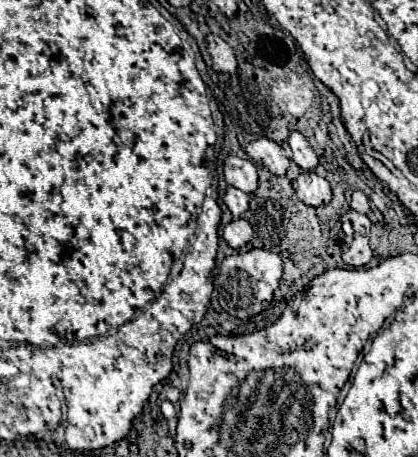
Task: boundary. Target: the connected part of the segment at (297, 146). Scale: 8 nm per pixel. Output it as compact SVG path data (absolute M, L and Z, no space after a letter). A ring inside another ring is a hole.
M291 131L291 135L289 135L289 147L291 147L291 151L293 151L293 161L301 167L301 169L305 169L305 171L311 171L311 169L315 169L317 167L317 155L315 155L315 151L311 149L311 145L307 143L307 139L299 133L299 131Z

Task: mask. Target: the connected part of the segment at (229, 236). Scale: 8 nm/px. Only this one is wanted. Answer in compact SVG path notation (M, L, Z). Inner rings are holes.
M237 219L237 221L231 221L225 229L223 229L223 239L229 243L229 247L233 249L241 249L243 245L249 243L253 235L253 229L251 225L245 221L245 219Z

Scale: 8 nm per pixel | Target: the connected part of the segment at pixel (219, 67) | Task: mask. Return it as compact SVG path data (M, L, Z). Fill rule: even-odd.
M207 35L207 45L209 45L209 55L213 59L213 69L215 71L233 73L237 69L233 49L219 35Z

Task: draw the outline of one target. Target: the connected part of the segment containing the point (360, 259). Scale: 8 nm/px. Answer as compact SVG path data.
M355 235L353 245L347 249L347 253L343 255L347 265L367 265L373 259L373 251L369 249L369 241Z

